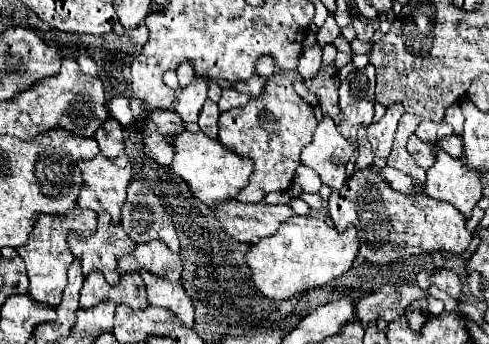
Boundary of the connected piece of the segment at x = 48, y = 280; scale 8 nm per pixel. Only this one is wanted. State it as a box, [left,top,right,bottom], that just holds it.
[17,207,97,309]

